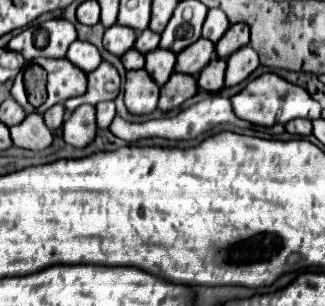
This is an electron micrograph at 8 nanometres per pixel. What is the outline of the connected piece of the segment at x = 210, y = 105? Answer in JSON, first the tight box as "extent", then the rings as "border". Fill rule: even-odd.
{"extent":[110,94,252,142],"border":[[[220,94],[208,98],[208,100],[200,100],[196,104],[192,104],[190,108],[182,110],[180,114],[176,114],[174,118],[158,118],[158,120],[146,120],[146,122],[126,122],[122,120],[120,116],[116,116],[110,124],[110,132],[126,142],[136,142],[140,138],[152,138],[152,136],[158,136],[158,138],[170,138],[170,140],[192,140],[204,132],[208,132],[210,128],[214,128],[216,124],[234,124],[238,128],[250,128],[252,124],[250,122],[244,122],[240,120],[234,110],[232,110],[232,102],[230,98],[224,98]]]}

